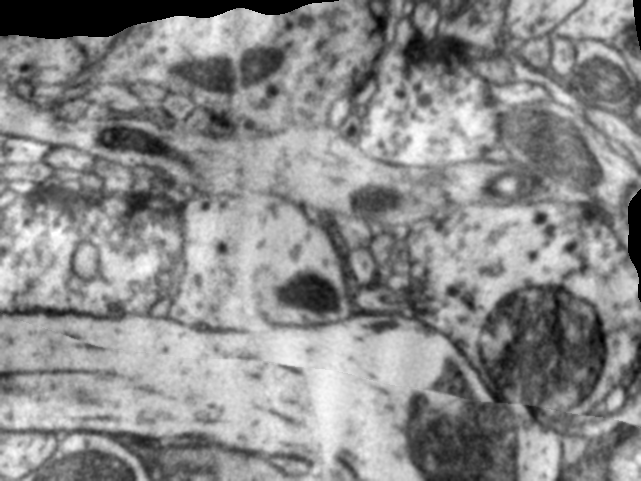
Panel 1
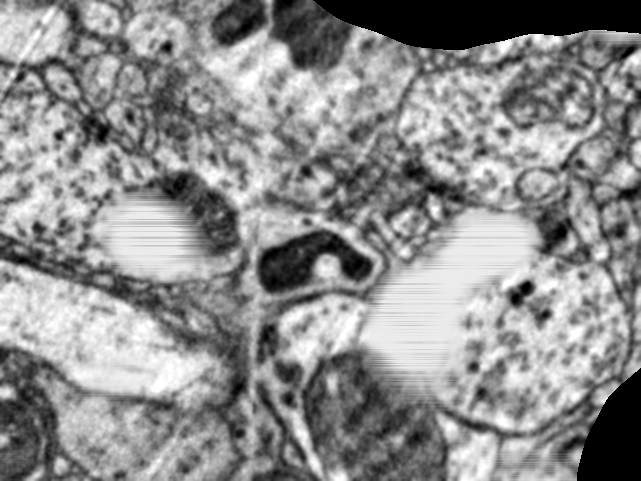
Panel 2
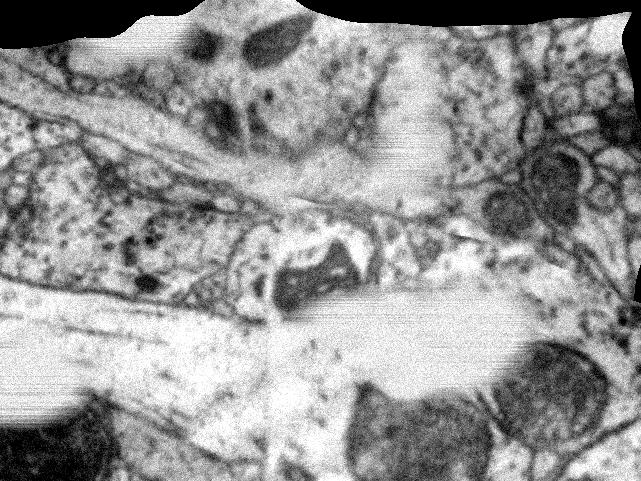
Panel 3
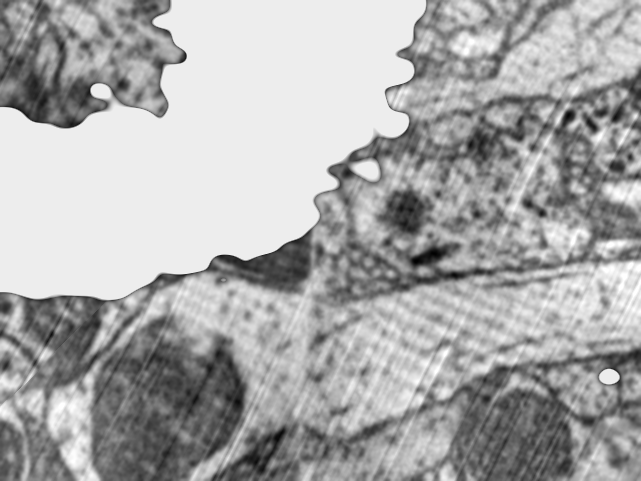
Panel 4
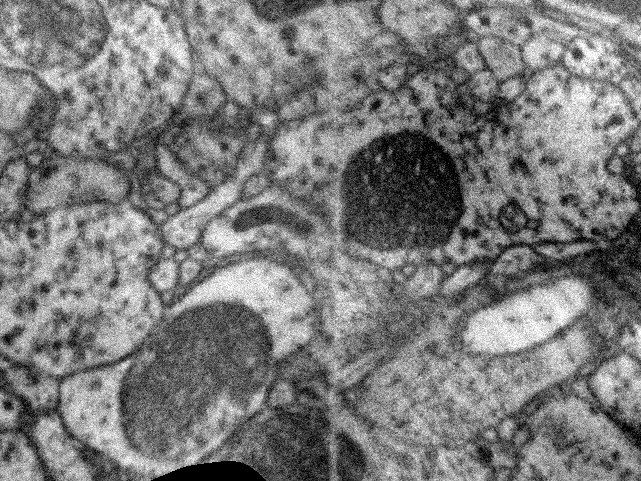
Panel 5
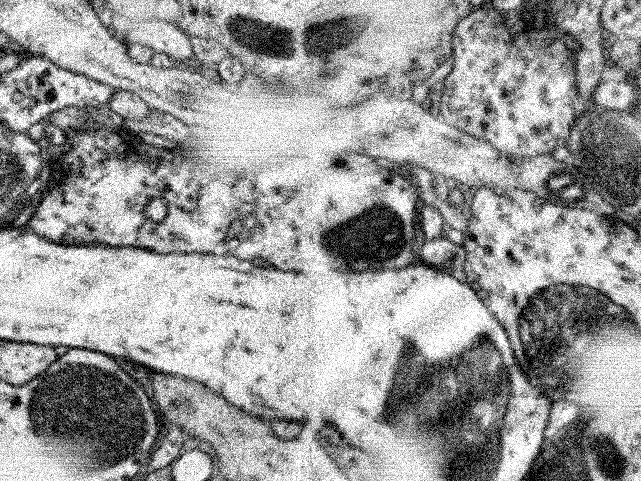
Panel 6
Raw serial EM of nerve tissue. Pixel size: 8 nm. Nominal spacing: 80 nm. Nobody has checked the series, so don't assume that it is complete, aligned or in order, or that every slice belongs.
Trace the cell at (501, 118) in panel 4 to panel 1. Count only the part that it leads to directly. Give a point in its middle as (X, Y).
(60, 158)

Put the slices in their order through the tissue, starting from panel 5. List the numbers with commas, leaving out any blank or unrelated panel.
5, 2, 4, 3, 6, 1

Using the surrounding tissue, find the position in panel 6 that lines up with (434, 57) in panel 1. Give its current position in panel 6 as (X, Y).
(516, 34)

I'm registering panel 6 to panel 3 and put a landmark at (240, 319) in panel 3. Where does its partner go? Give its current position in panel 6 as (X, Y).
(282, 272)

